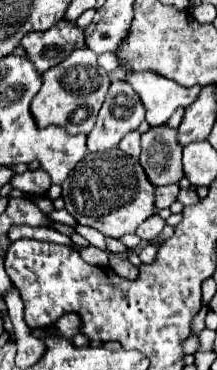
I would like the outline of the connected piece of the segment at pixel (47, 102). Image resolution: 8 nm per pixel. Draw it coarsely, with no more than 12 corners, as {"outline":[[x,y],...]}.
{"outline":[[91,50],[43,72],[39,126],[89,134],[109,90]]}

